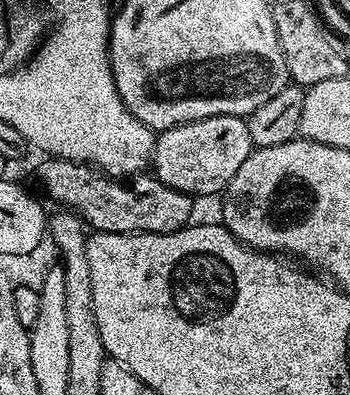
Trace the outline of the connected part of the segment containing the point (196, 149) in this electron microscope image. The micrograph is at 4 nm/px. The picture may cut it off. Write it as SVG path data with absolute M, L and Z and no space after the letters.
M220 113L160 130L155 137L151 169L167 188L177 192L194 198L217 195L228 189L231 179L235 179L235 173L254 148L246 118Z

